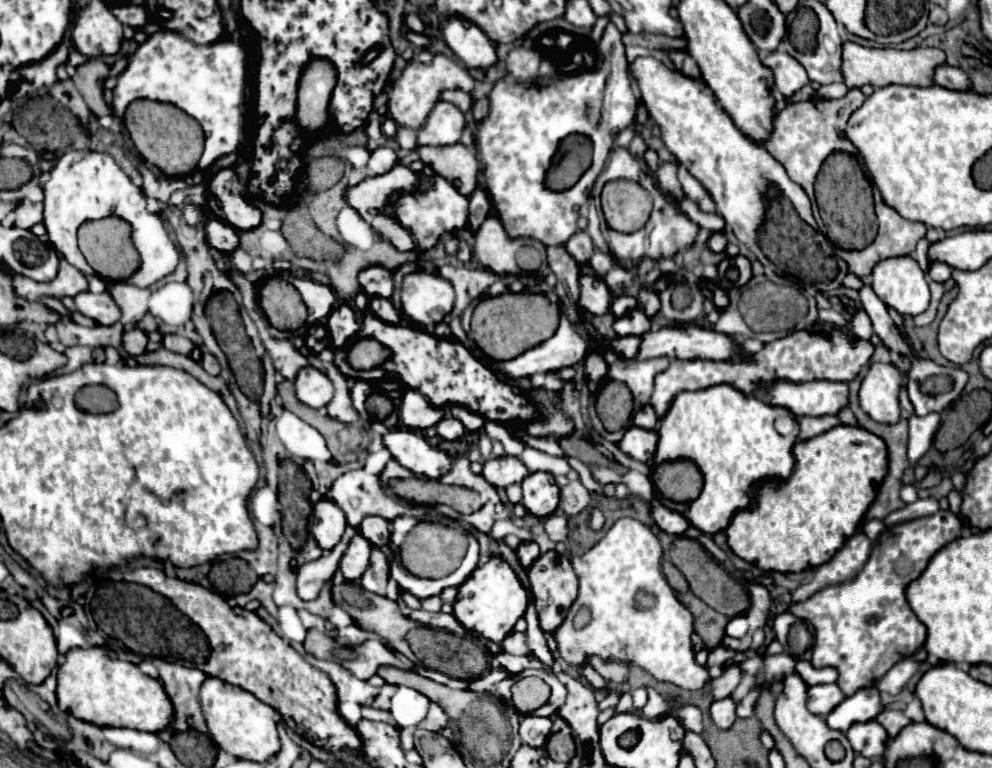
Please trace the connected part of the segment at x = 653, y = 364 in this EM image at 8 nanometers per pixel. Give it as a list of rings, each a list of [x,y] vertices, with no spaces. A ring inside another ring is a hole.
[[[666,356],[644,360],[644,362],[618,358],[608,370],[608,378],[624,382],[634,396],[634,408],[642,408],[650,402],[656,374],[664,372],[668,368],[668,364],[670,364],[670,360]]]

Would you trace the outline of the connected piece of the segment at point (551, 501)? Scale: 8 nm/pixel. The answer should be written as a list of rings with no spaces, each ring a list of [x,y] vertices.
[[[548,472],[528,474],[522,480],[522,490],[524,490],[524,498],[522,498],[524,508],[538,518],[546,518],[554,514],[554,510],[560,504],[560,488],[554,482],[554,476]]]

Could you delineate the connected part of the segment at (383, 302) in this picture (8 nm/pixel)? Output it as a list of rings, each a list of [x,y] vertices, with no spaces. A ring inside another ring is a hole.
[[[372,298],[370,300],[370,310],[372,310],[372,314],[376,318],[382,318],[384,322],[390,322],[390,324],[398,324],[400,322],[400,316],[398,316],[396,308],[386,298]]]

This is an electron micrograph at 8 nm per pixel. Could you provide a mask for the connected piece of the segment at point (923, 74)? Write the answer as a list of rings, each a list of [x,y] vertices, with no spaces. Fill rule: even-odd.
[[[856,42],[842,44],[842,76],[848,88],[862,88],[864,84],[872,84],[874,88],[882,88],[888,84],[930,86],[934,68],[944,62],[946,54],[938,48],[920,46],[914,50],[898,50],[898,48],[866,48]]]

